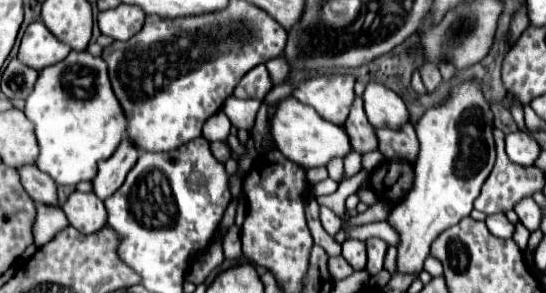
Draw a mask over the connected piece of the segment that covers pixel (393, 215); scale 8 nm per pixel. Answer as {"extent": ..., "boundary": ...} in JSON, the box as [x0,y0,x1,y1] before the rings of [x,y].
{"extent":[387,81,495,273],"boundary":[[[461,81],[457,87],[451,87],[447,99],[441,103],[441,105],[435,105],[435,107],[429,107],[423,117],[415,123],[415,133],[417,133],[417,139],[419,139],[419,155],[417,155],[417,161],[415,161],[415,185],[413,185],[413,191],[389,213],[387,221],[399,231],[401,235],[401,243],[397,247],[399,251],[399,257],[397,257],[397,267],[399,267],[399,273],[413,273],[413,271],[421,271],[423,269],[423,261],[427,259],[429,255],[429,245],[433,243],[433,239],[443,233],[447,227],[459,223],[463,217],[467,217],[471,211],[473,211],[473,201],[479,197],[479,191],[481,191],[481,185],[483,181],[487,179],[487,175],[491,173],[493,169],[493,163],[495,163],[495,141],[493,141],[493,111],[491,111],[491,105],[487,103],[485,95],[483,95],[483,89],[481,89],[481,83],[479,81]]]}

